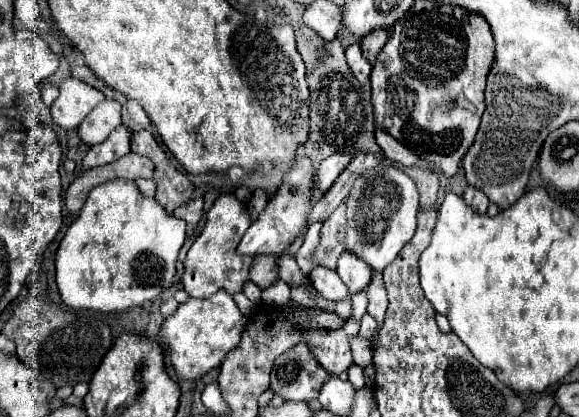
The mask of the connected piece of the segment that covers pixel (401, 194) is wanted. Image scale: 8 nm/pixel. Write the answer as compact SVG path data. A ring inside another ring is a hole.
M378 165L378 167L370 169L368 173L364 173L362 177L358 177L358 181L354 183L352 191L350 191L348 197L346 197L348 225L346 225L346 245L344 245L344 251L350 249L350 253L358 253L358 257L362 257L362 261L366 261L366 265L370 265L370 269L372 269L374 273L382 273L382 271L386 269L386 265L390 265L390 261L396 259L398 251L400 251L400 249L412 239L412 235L414 235L414 229L416 229L416 215L418 215L418 199L420 199L420 195L418 195L418 189L416 189L414 181L412 181L406 173L402 173L400 169L396 169L396 167L392 167L392 165ZM384 183L386 183L386 185L388 185L388 183L394 185L394 189L392 189L392 193L388 193L388 197L390 197L390 199L396 199L396 201L398 201L398 207L394 209L394 213L390 215L390 219L388 219L388 223L386 223L384 237L382 237L380 241L372 243L372 241L368 241L366 235L360 231L360 221L358 221L356 209L358 209L358 205L360 205L360 199L362 199L364 193L368 191L368 187L370 187L370 191L372 191L374 195L386 195L386 191L380 189L380 187L384 187Z

